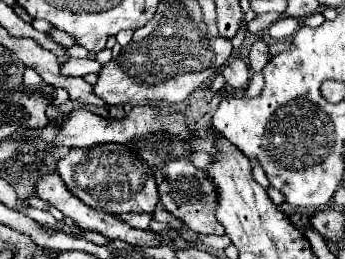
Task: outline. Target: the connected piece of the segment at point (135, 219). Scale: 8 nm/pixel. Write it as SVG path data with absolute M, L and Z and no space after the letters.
M135 213L121 215L121 219L125 223L129 223L131 227L135 227L135 229L149 229L149 223L151 223L151 217L149 215L135 215Z

